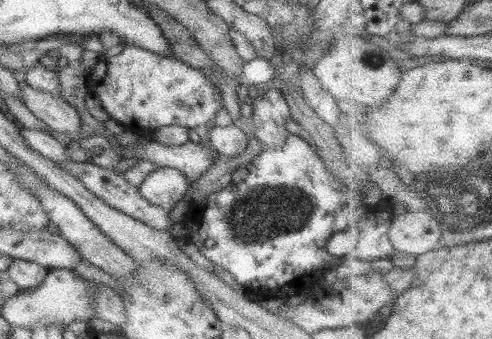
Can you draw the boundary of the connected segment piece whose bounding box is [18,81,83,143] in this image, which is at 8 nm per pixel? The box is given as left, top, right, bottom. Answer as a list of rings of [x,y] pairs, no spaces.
[[[18,82],[20,100],[42,122],[45,122],[56,132],[64,132],[71,140],[79,142],[82,138],[80,116],[72,104],[52,92],[40,92],[32,88],[28,82]]]

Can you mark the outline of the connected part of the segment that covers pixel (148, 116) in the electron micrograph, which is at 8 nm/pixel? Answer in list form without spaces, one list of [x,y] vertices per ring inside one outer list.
[[[132,45],[116,56],[102,57],[87,78],[90,96],[100,100],[111,118],[134,134],[166,125],[194,129],[210,122],[223,105],[219,87],[200,68]]]

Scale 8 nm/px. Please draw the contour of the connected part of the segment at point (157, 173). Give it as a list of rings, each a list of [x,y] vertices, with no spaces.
[[[159,167],[139,187],[141,196],[154,206],[169,210],[190,191],[188,178],[178,169]]]

